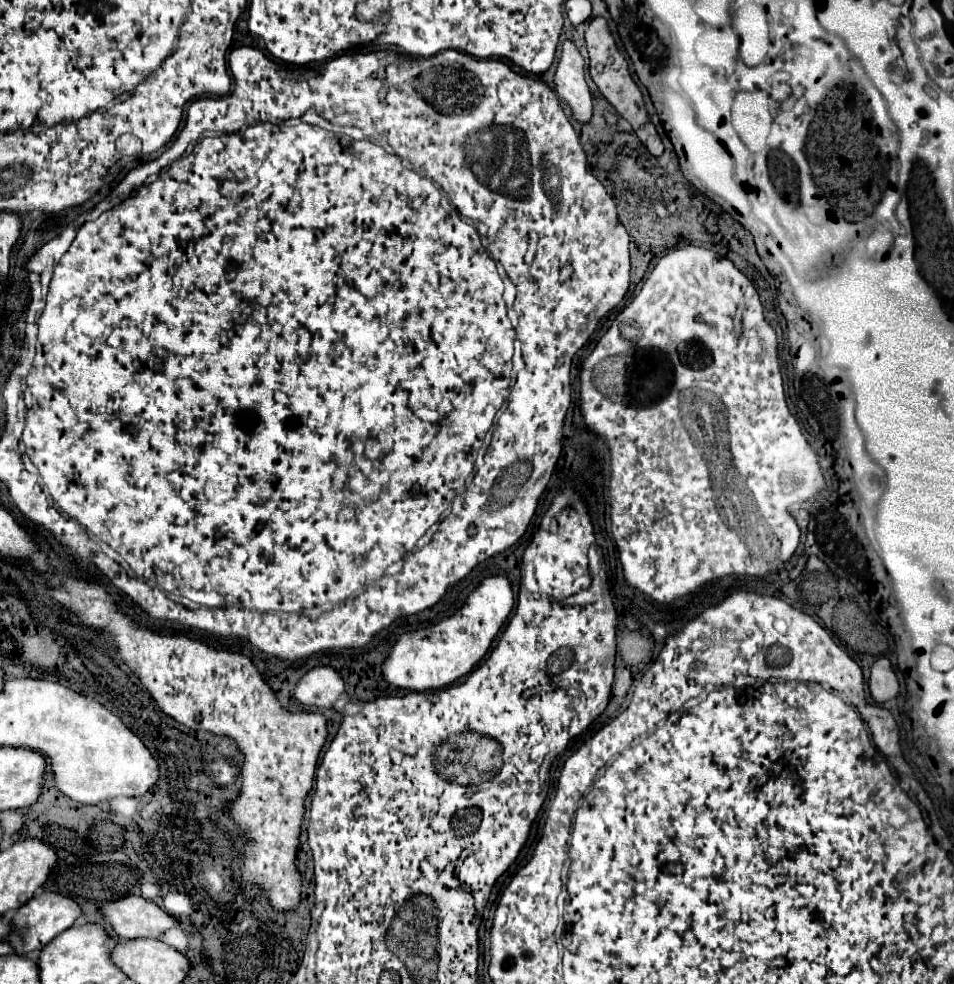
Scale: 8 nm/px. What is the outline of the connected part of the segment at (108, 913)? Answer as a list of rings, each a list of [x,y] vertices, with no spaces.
[[[127,895],[111,901],[103,905],[99,913],[107,921],[111,933],[121,939],[159,937],[163,931],[179,927],[179,923],[163,909],[159,909],[157,903],[147,901],[139,895]]]

